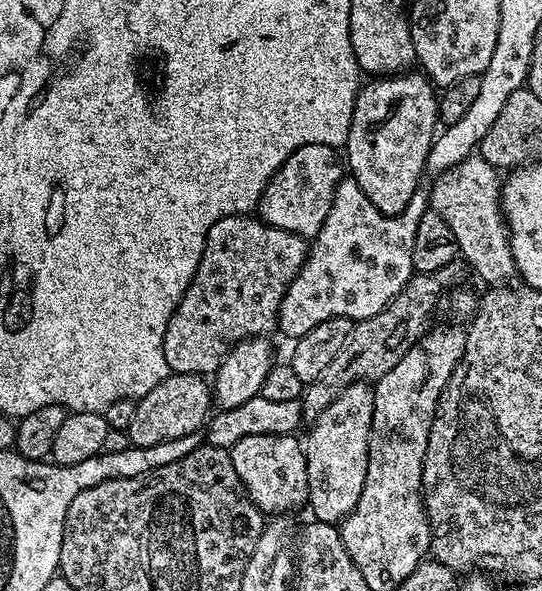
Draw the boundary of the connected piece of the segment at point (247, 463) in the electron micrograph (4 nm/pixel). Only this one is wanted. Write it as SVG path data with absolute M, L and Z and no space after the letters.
M261 435L260 437L244 437L244 441L236 441L236 445L229 448L232 457L232 465L236 465L236 473L240 477L240 481L244 485L244 489L248 493L248 497L255 503L263 513L290 513L286 511L294 511L298 506L305 504L308 500L308 469L306 468L306 453L301 442L297 443L294 435Z

